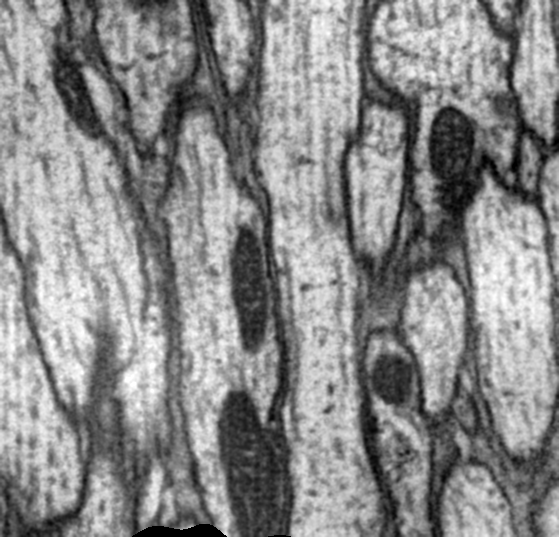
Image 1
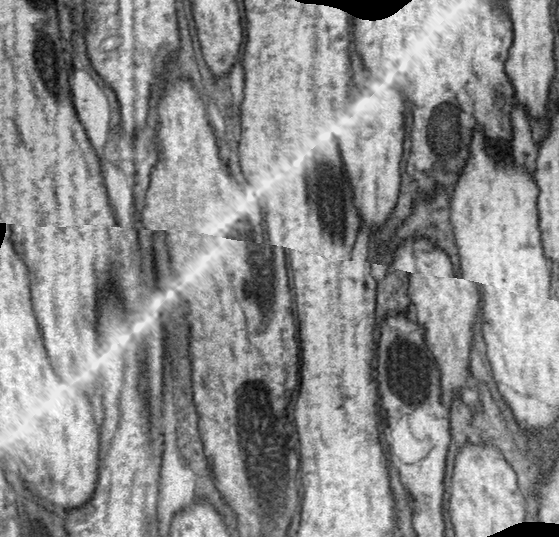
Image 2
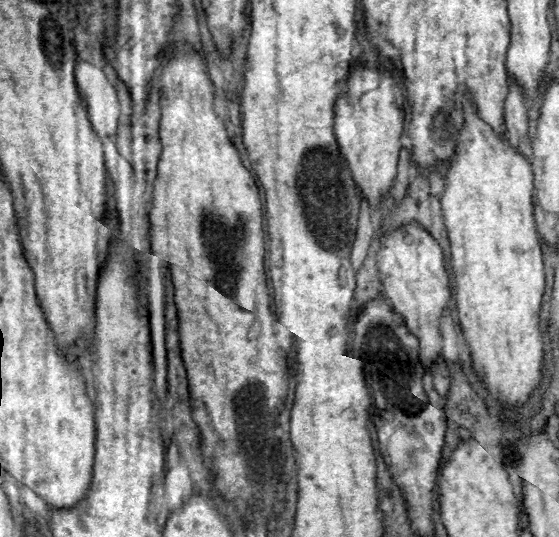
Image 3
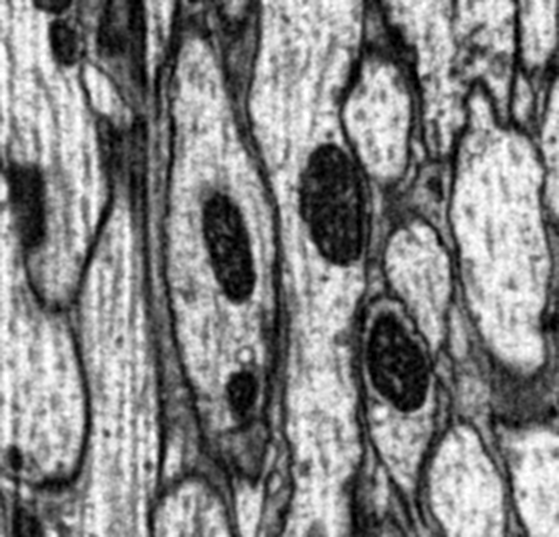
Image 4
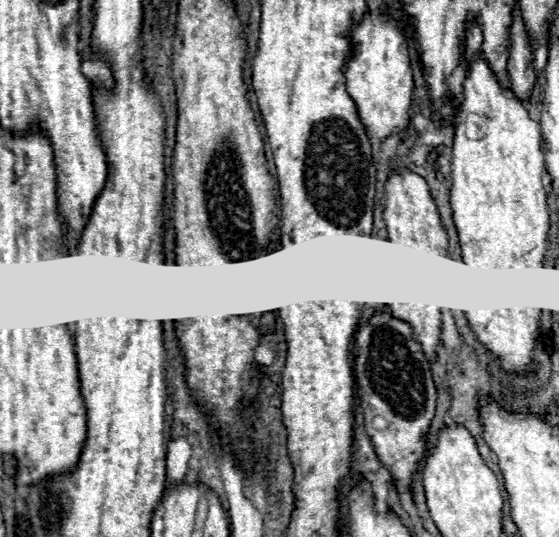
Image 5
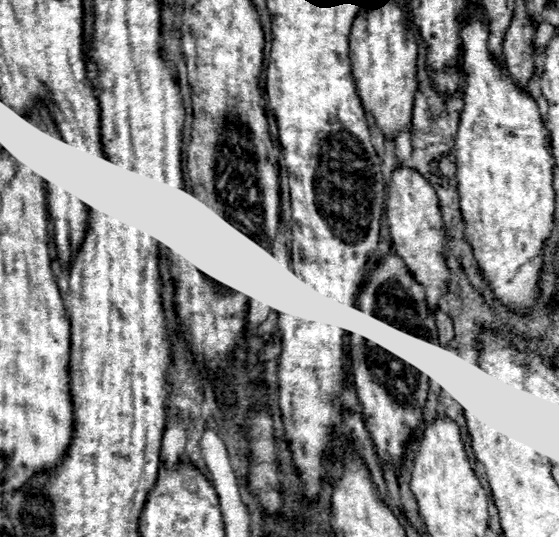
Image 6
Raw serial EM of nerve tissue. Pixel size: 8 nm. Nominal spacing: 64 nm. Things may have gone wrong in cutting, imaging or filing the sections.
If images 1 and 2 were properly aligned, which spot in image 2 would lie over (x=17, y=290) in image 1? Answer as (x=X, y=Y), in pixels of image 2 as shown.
(x=22, y=296)

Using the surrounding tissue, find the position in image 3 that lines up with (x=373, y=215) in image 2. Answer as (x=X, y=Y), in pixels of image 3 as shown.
(x=369, y=215)

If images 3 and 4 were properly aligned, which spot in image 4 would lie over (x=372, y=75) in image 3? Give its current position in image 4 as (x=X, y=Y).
(x=381, y=81)

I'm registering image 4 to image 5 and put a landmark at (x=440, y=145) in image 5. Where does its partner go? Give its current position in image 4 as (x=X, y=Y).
(x=439, y=164)

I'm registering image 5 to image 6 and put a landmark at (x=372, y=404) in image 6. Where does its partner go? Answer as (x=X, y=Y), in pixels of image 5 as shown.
(x=376, y=409)

